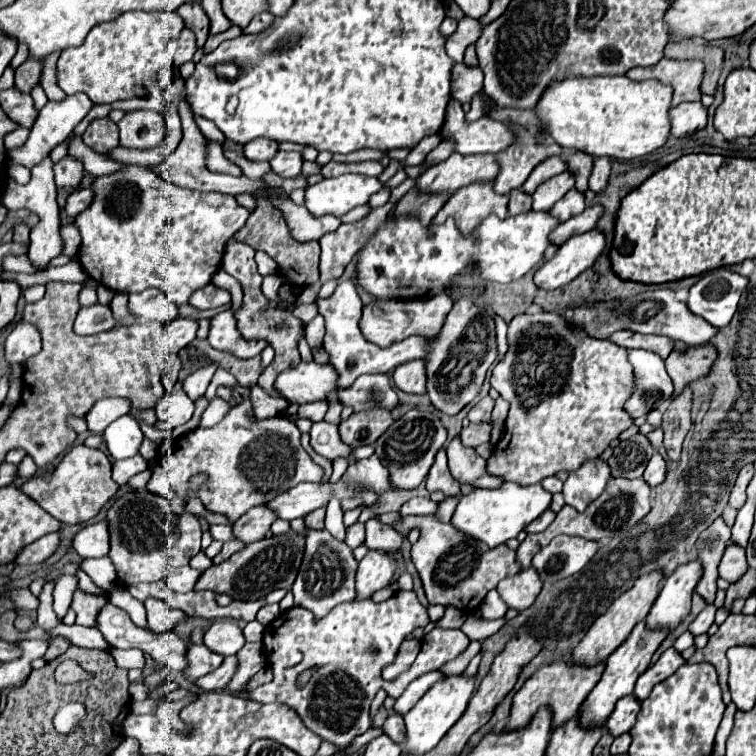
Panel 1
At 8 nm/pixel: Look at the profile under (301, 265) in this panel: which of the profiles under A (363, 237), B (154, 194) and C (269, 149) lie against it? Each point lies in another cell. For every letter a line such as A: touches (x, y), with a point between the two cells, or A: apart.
A: touches (319, 260)
B: touches (242, 226)
C: apart

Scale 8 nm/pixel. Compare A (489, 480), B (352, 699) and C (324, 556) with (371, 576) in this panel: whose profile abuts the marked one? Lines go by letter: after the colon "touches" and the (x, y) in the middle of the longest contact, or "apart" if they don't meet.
A: apart
B: touches (363, 598)
C: touches (355, 581)

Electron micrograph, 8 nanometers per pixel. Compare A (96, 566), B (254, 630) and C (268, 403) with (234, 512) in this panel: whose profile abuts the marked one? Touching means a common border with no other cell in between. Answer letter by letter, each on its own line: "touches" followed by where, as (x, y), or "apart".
A: apart
B: apart
C: touches (263, 417)

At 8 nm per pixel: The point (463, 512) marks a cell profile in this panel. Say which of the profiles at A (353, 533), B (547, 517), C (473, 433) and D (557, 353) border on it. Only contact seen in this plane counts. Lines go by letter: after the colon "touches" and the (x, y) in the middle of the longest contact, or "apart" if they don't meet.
A: apart
B: touches (536, 518)
C: apart
D: touches (522, 484)

